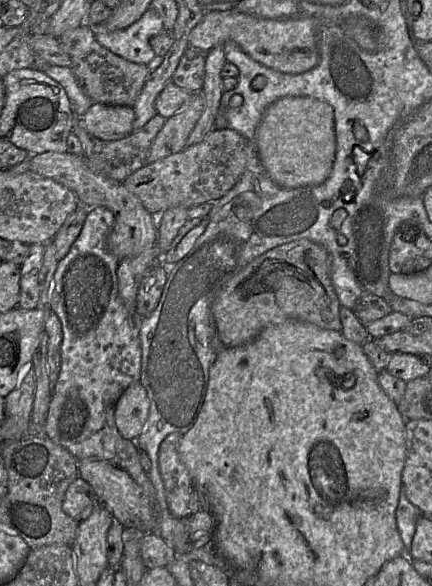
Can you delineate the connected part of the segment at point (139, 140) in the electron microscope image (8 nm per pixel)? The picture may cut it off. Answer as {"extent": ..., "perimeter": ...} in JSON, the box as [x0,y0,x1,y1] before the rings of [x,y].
{"extent":[73,113,166,182],"perimeter":[[[74,113],[73,132],[81,141],[84,156],[89,162],[90,168],[94,172],[118,182],[123,182],[128,176],[146,164],[151,144],[166,121],[166,118],[156,114],[141,129],[133,131],[125,138],[114,141],[105,141],[94,137],[86,129],[81,127],[79,118],[80,117]]]}

